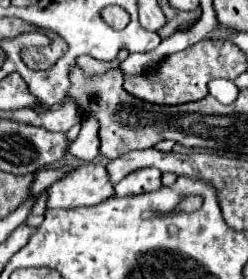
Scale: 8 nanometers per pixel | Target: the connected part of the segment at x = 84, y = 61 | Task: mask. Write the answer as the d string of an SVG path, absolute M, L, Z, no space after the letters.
M123 50L123 52L117 56L117 60L113 60L113 62L99 62L99 60L89 55L82 55L77 58L77 66L79 66L87 76L99 76L99 74L105 74L105 70L117 68L125 58L127 58L127 52L125 52L125 50Z

